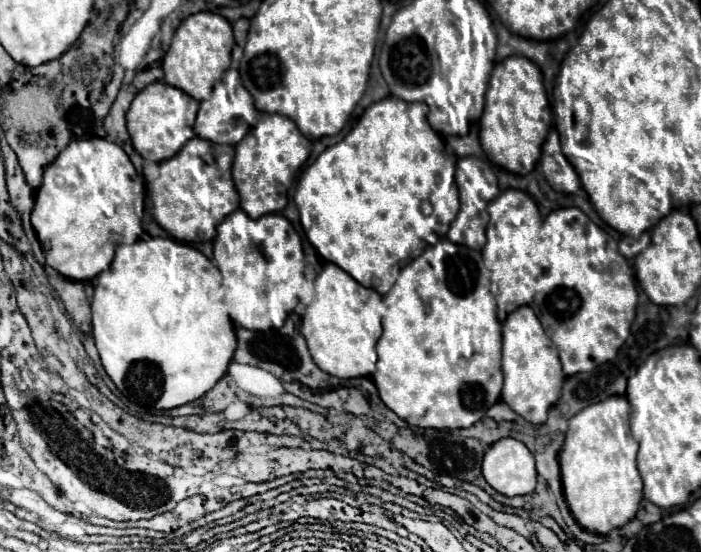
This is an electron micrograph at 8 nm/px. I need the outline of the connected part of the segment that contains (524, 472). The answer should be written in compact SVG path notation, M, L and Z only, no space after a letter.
M500 439L484 455L482 475L502 495L526 495L536 487L534 455L522 441Z

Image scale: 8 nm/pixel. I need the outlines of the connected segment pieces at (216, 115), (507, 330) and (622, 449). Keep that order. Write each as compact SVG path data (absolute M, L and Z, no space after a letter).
M228 69L222 83L212 91L212 97L208 101L200 103L200 111L194 123L194 131L198 137L212 141L212 143L226 143L226 145L236 145L250 127L258 123L258 111L254 107L252 95L244 89L242 79L236 69Z
M524 305L512 311L502 325L502 401L518 413L522 419L542 425L546 423L550 407L560 399L564 373L558 357L558 349L552 339L544 333L534 311Z
M610 396L584 407L568 423L568 433L558 455L566 503L580 527L606 535L628 523L642 501L642 479L636 469L638 443L630 435L630 405L626 396Z

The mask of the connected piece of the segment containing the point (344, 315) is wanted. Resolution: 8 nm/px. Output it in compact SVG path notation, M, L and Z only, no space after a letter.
M329 262L314 280L314 292L314 295L298 295L300 332L306 339L314 363L328 375L340 379L372 379L372 373L378 369L376 345L383 332L384 295L360 285L338 265Z

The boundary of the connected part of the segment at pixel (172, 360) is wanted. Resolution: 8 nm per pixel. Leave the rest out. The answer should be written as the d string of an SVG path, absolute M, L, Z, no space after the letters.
M150 237L150 239L138 239L132 245L118 245L116 247L116 255L114 255L114 269L110 265L108 271L104 271L102 275L96 277L96 287L94 287L94 299L92 299L92 335L94 342L98 347L102 365L106 369L106 373L110 375L110 379L114 381L114 385L134 403L148 407L148 409L172 409L172 407L180 407L186 403L192 403L194 399L200 399L206 391L210 391L210 387L214 387L214 383L226 373L226 367L232 361L232 355L236 351L236 335L234 335L234 325L230 321L230 317L226 315L220 297L216 295L220 283L222 283L222 275L220 271L212 265L210 259L206 259L200 251L196 251L194 247L188 247L180 241L174 241L172 238Z

